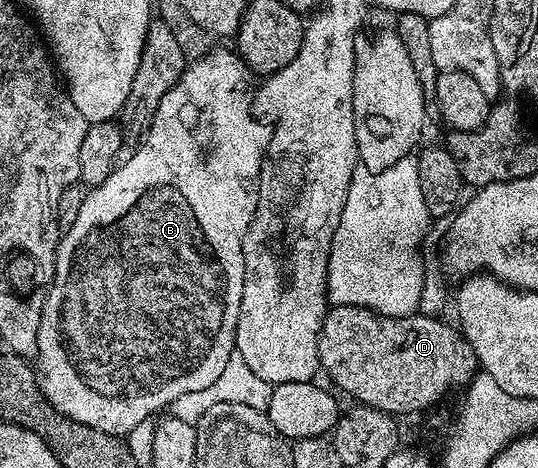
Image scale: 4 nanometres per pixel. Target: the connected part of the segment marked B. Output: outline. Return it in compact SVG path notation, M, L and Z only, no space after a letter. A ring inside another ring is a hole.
M213 49L201 59L191 60L185 66L180 80L164 94L152 112L147 124L148 140L133 150L130 161L120 163L112 170L110 177L102 181L102 185L91 188L85 194L74 227L61 234L60 242L56 244L56 268L52 284L44 293L42 319L38 325L38 345L34 356L34 370L40 392L58 413L82 425L90 425L90 429L127 437L139 423L149 422L154 411L167 408L175 399L182 397L182 393L206 389L206 385L214 385L214 381L222 377L222 369L226 369L226 361L230 361L236 346L238 309L242 305L244 280L244 231L256 211L256 195L244 179L255 180L259 176L260 164L264 162L264 157L268 154L268 143L272 140L272 127L254 114L252 79L254 80L254 72L232 49Z

